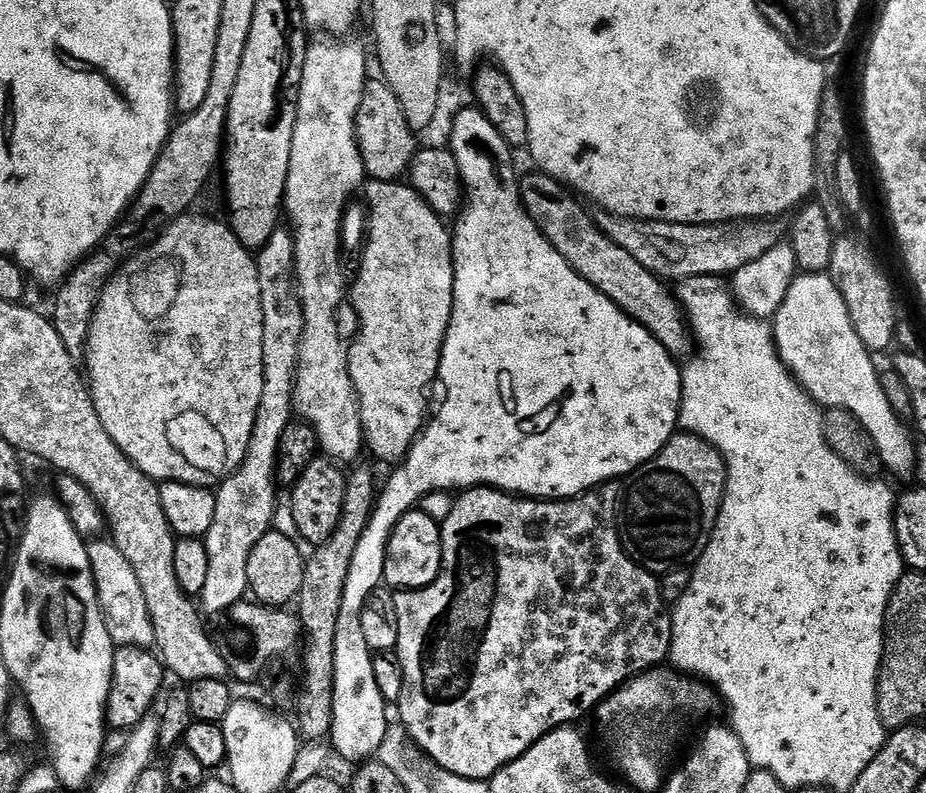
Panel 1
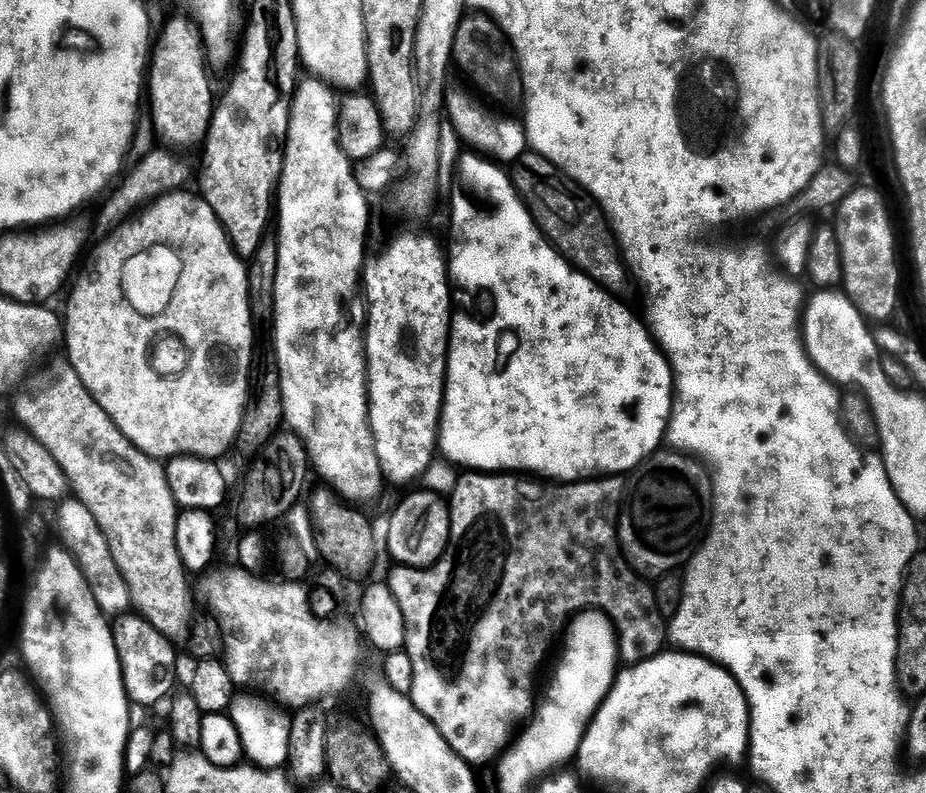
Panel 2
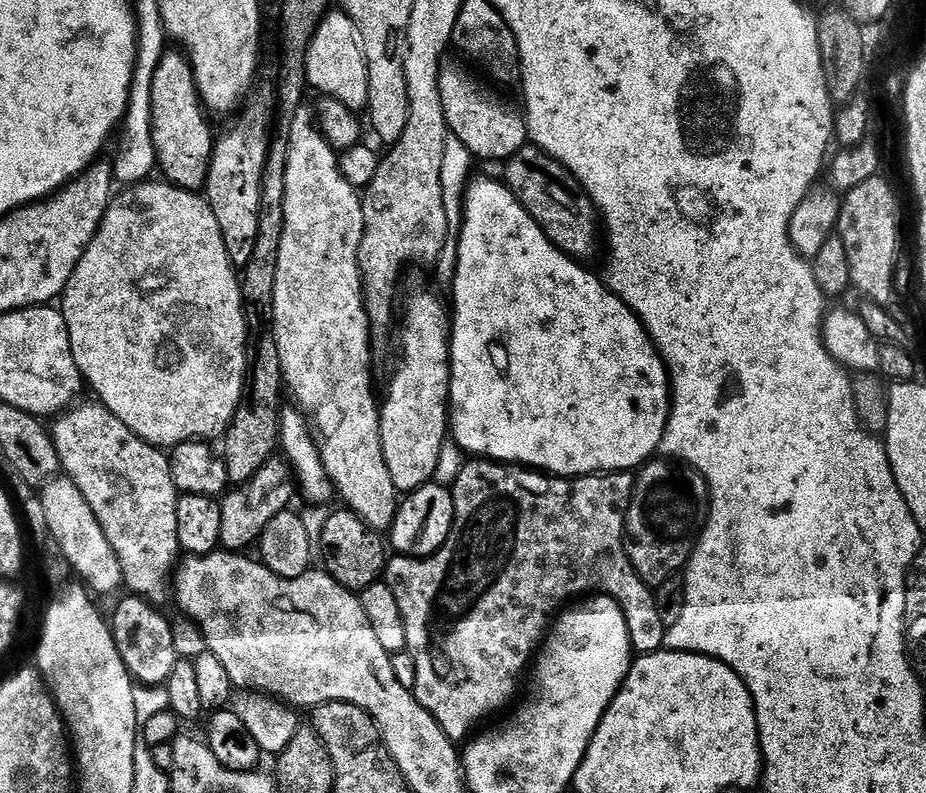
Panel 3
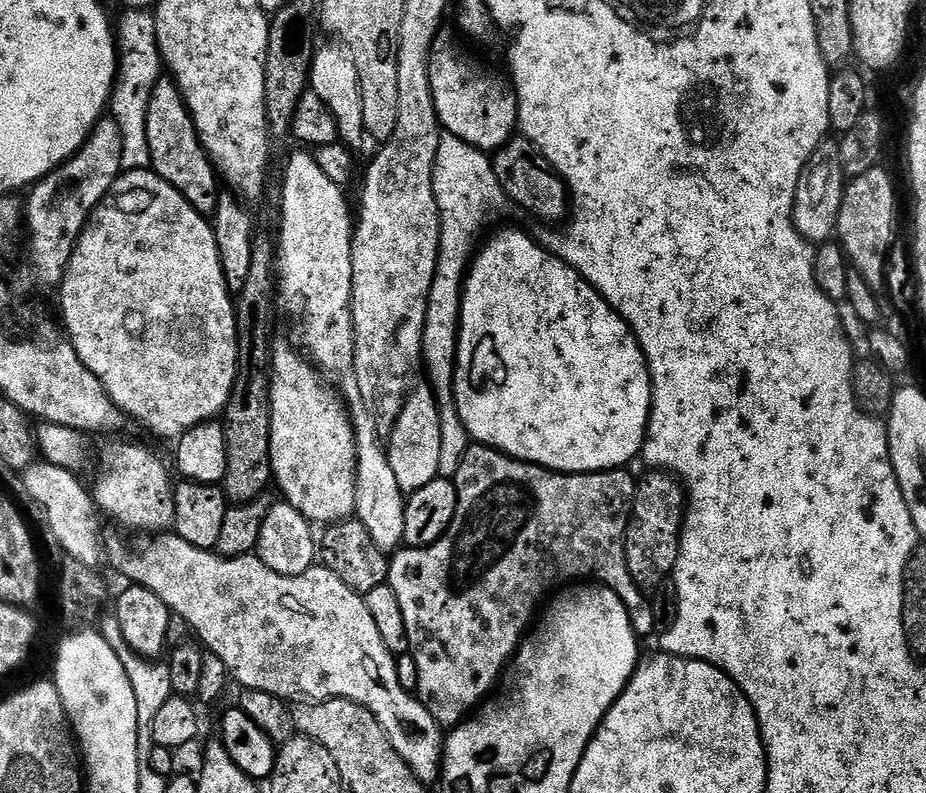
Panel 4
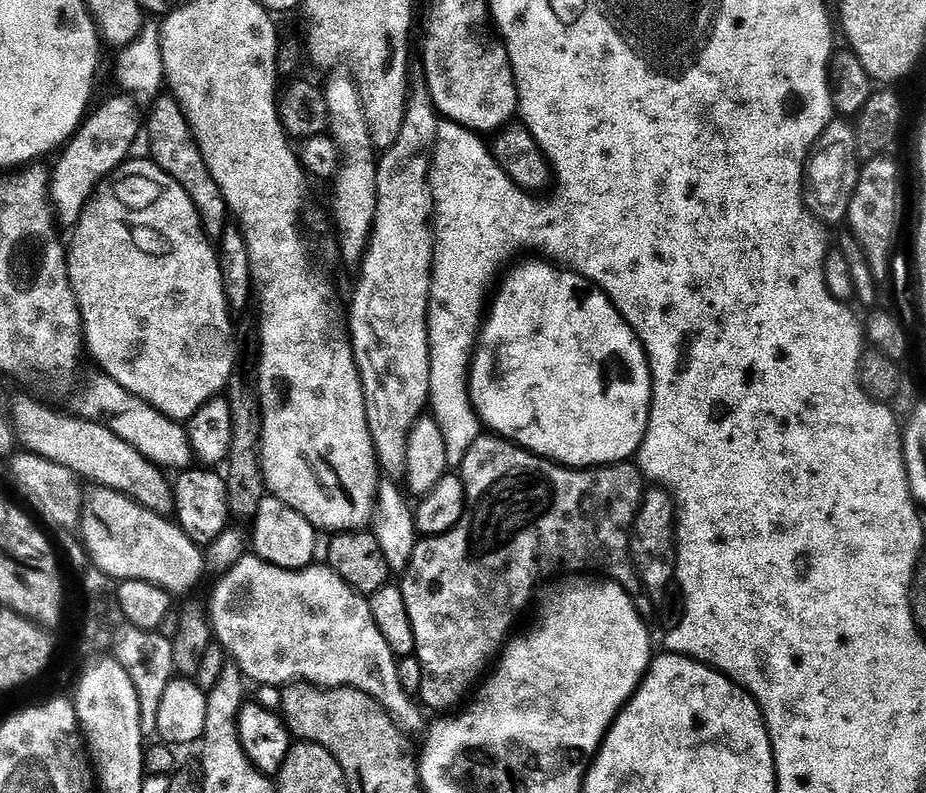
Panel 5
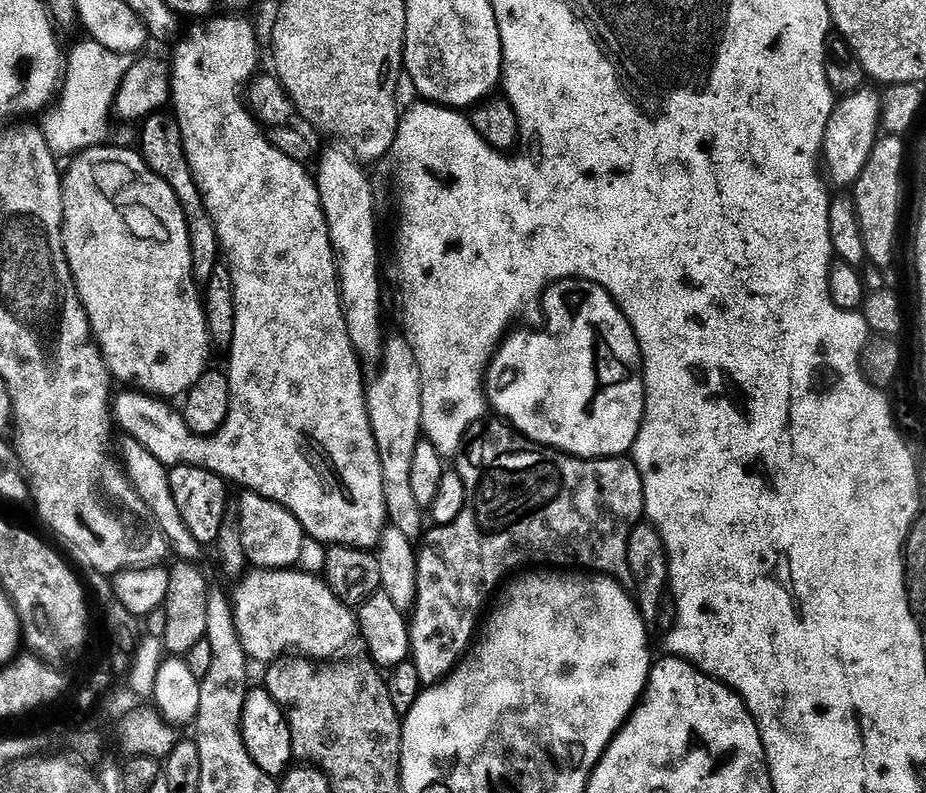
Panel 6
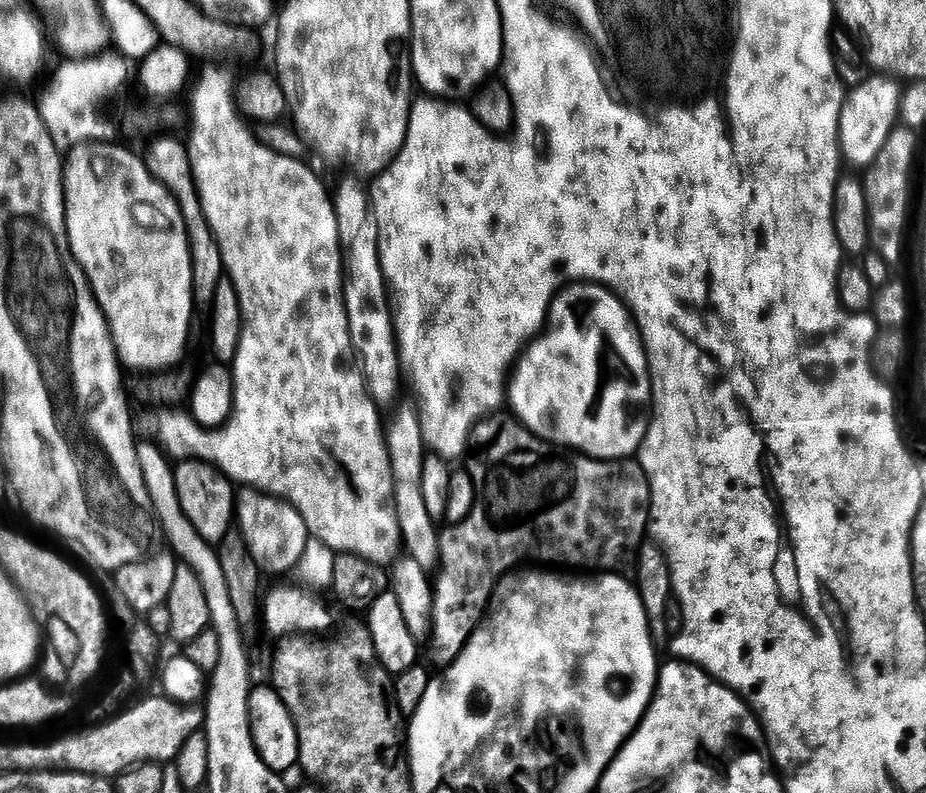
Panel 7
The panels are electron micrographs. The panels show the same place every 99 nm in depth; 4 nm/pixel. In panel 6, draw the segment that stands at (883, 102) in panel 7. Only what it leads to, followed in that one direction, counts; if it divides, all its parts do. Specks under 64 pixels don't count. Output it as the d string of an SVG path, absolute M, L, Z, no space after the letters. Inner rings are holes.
M863 88L854 95L843 97L835 105L826 126L822 158L838 185L851 187L860 179L861 172L880 136L881 106L881 95L870 88Z

